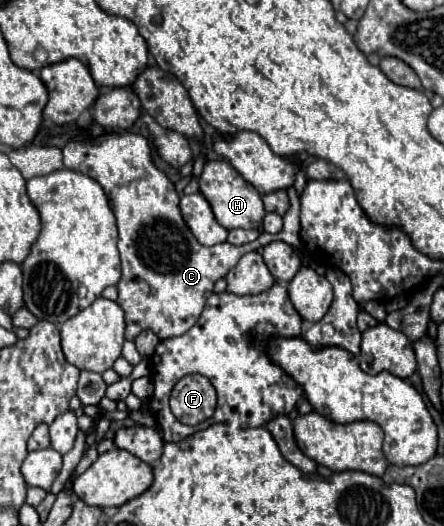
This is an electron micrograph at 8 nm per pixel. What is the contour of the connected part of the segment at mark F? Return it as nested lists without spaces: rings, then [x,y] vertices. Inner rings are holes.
[[[187,375],[173,387],[173,415],[183,423],[199,425],[215,413],[215,405],[215,389],[203,375]]]

